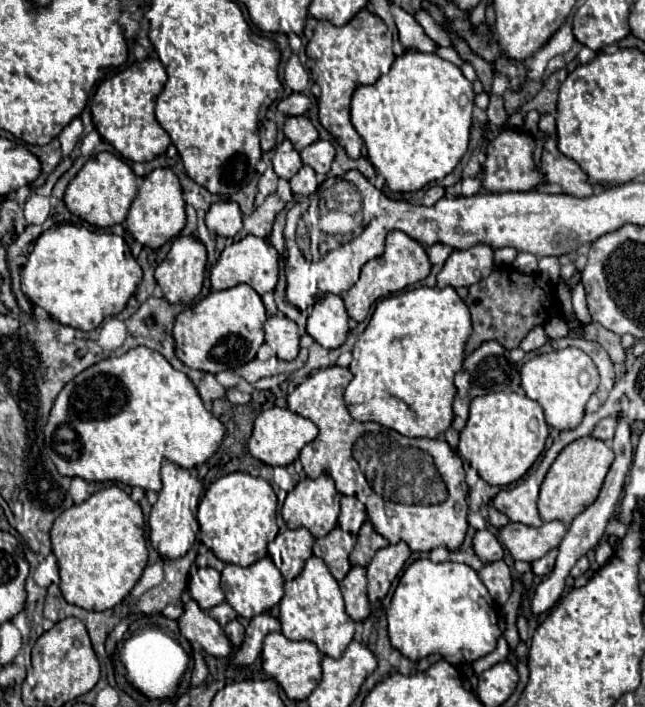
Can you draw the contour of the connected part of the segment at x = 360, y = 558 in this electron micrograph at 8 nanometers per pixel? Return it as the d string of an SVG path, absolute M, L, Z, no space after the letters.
M367 520L359 530L359 538L357 538L357 544L355 544L349 560L351 560L351 564L367 566L369 560L373 558L373 554L385 546L389 546L389 542L381 534L377 534L373 524Z

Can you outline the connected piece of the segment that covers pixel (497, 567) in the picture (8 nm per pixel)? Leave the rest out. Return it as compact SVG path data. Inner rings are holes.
M499 560L499 562L491 562L491 564L485 564L481 570L479 570L479 578L481 582L487 586L489 594L493 596L493 600L497 604L505 604L509 594L511 594L511 588L513 588L513 580L511 580L511 572L509 572L509 566Z

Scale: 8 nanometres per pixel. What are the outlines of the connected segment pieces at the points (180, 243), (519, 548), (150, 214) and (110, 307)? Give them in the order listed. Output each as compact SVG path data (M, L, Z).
M177 236L169 254L157 266L155 278L163 296L171 302L191 302L203 286L207 248L193 236Z
M559 520L545 522L539 528L511 522L499 530L499 540L509 550L513 560L533 562L545 556L551 548L557 548L565 532L567 532L567 526Z
M157 168L143 178L137 198L127 216L127 230L135 236L137 242L149 248L161 248L167 240L175 238L185 226L185 202L179 178L169 168Z
M59 224L37 238L21 272L21 288L35 306L41 306L61 324L89 332L105 316L117 316L125 308L141 278L141 266L121 236L95 232L87 226Z

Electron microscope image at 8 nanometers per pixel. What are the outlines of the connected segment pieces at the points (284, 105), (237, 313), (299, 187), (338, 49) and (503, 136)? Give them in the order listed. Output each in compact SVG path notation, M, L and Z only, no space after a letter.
M291 94L279 102L279 112L285 116L301 116L309 110L311 100L305 94Z
M237 284L229 290L213 290L203 300L195 302L193 306L187 306L181 314L175 316L173 326L173 338L175 338L175 354L177 358L195 370L203 370L209 374L217 374L223 370L237 370L243 364L251 362L264 343L263 325L267 320L267 312L261 296L249 286L249 284Z
M303 166L303 168L289 180L289 184L291 184L293 194L299 194L299 196L309 196L309 194L313 194L313 192L317 190L317 180L315 180L313 168Z
M361 10L345 26L333 26L327 20L319 20L315 34L307 44L307 56L313 60L313 66L310 68L313 80L317 78L317 84L321 88L319 122L345 148L349 158L359 158L363 154L363 140L351 124L349 102L357 86L375 84L379 76L389 72L395 60L387 24L369 10Z
M511 128L503 130L495 140L489 142L487 146L487 160L483 170L479 172L479 180L485 192L529 192L537 188L539 184L545 184L545 176L541 170L537 170L533 162L533 148L535 140L527 132L515 132Z

